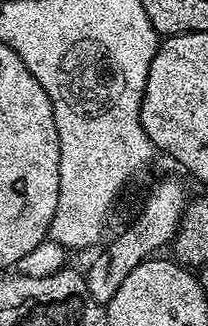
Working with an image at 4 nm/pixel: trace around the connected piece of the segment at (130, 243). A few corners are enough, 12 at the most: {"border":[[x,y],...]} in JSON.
{"border":[[161,181],[137,218],[84,270],[103,307],[123,279],[166,248],[185,213],[185,189]]}

